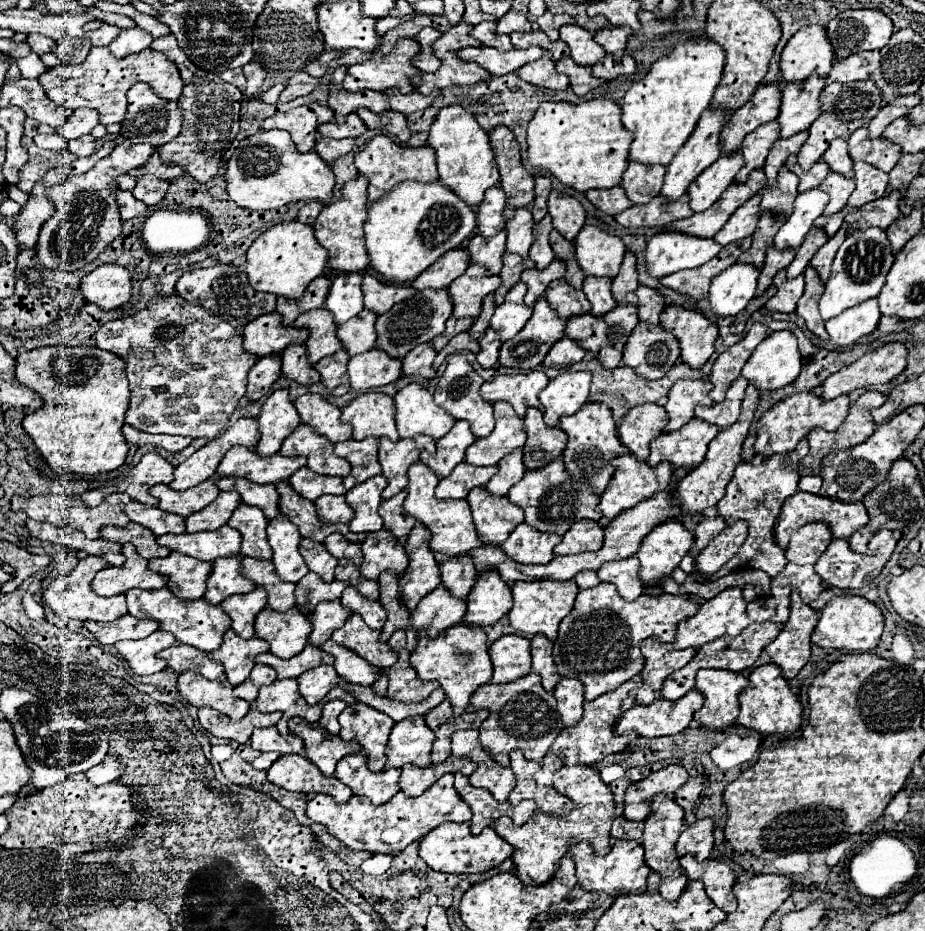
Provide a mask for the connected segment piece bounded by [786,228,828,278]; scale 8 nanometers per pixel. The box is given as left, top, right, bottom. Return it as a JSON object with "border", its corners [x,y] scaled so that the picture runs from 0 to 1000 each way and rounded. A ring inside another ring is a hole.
{"border":[[[878,245],[878,247],[871,251],[871,258],[867,260],[867,264],[863,266],[861,277],[858,277],[856,284],[850,288],[850,296],[852,296],[852,299],[861,299],[861,296],[865,296],[865,294],[869,292],[869,288],[874,286],[876,277],[882,273],[882,269],[884,269],[886,264],[893,262],[893,258],[895,258],[895,253],[893,253],[891,247],[886,247],[886,245]]]}

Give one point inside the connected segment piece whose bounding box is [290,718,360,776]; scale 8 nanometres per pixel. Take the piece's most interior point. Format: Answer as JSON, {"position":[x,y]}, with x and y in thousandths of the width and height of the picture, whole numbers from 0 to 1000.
{"position":[350,808]}

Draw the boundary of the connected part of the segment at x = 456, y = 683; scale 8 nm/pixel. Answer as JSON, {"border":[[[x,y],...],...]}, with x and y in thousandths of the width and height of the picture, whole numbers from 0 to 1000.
{"border":[[[493,670],[484,677],[480,677],[474,685],[463,685],[461,681],[456,681],[452,687],[452,694],[443,702],[443,713],[450,720],[454,730],[476,733],[478,741],[482,743],[482,750],[489,756],[491,769],[502,767],[508,756],[510,743],[517,737],[530,733],[530,728],[532,728],[532,711],[528,705],[525,681],[521,675],[512,675],[512,672],[504,672],[504,670]]]}

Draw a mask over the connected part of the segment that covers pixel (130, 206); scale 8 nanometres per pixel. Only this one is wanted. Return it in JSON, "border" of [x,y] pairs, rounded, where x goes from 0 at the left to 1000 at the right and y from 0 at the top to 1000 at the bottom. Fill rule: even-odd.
{"border":[[[132,206],[125,208],[125,215],[128,215],[128,221],[130,221],[130,232],[132,236],[141,236],[141,234],[147,234],[151,230],[158,228],[158,219],[156,217],[149,217],[141,206]]]}

